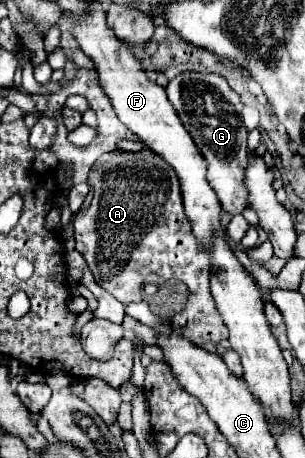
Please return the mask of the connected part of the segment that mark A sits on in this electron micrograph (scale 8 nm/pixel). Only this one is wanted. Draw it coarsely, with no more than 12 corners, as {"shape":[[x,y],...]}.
{"shape":[[151,149],[89,173],[77,251],[115,299],[149,275],[189,287],[193,343],[227,327],[179,179]]}

